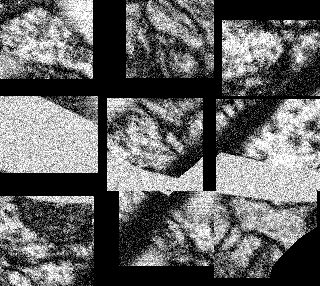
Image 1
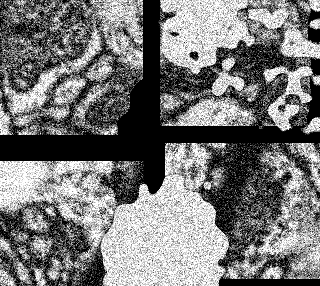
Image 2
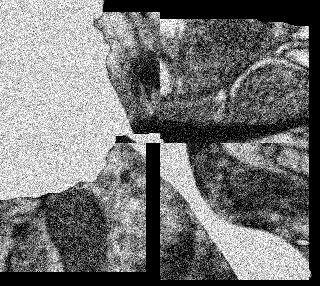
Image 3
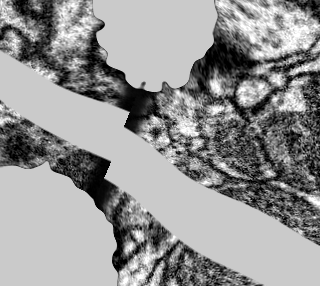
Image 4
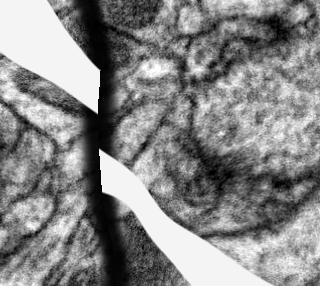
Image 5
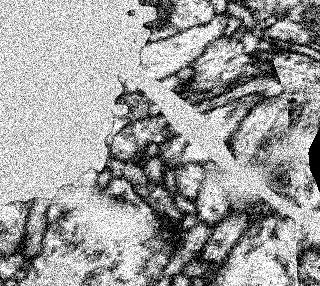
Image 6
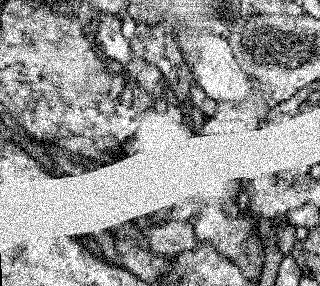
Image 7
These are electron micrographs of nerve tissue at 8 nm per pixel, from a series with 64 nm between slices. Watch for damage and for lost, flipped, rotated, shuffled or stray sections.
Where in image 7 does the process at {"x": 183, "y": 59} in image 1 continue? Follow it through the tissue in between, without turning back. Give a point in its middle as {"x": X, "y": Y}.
{"x": 188, "y": 205}

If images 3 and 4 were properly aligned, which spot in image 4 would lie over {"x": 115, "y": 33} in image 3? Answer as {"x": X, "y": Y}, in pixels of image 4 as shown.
{"x": 268, "y": 44}

